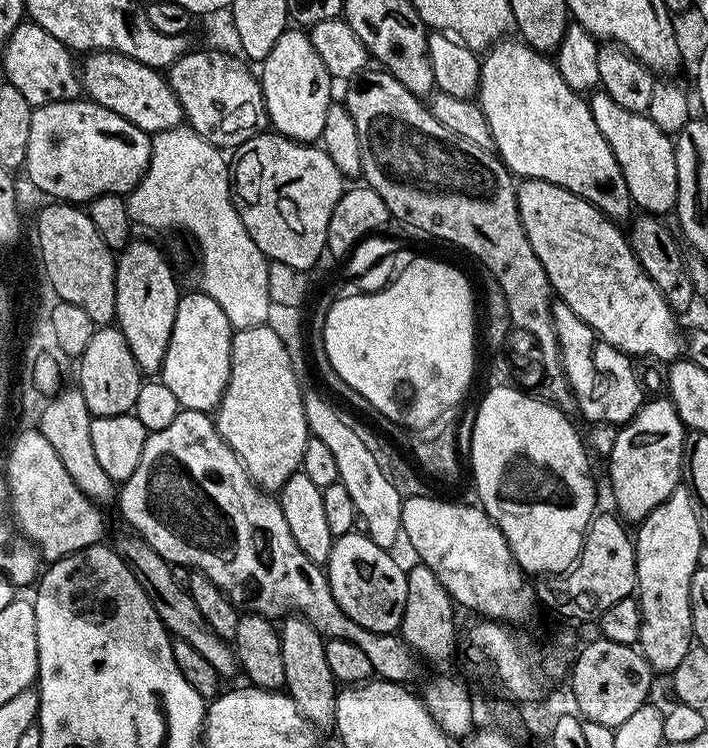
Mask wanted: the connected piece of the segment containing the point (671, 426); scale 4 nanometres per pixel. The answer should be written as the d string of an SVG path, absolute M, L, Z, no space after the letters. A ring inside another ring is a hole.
M667 398L661 400L645 399L640 409L620 428L618 439L614 441L614 450L606 458L608 480L612 483L612 500L616 503L615 511L625 521L639 522L648 517L654 506L662 506L674 489L681 487L684 471L684 437L686 429L678 418L678 410Z

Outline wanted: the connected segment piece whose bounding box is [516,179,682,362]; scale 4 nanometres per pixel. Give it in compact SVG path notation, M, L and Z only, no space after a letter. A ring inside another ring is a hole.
M521 179L516 184L518 214L524 227L530 246L542 262L548 275L548 283L558 297L559 303L570 306L582 322L586 322L596 331L600 339L610 342L629 358L653 356L656 360L671 362L681 355L682 332L676 329L677 313L667 304L663 291L647 276L646 270L636 260L629 244L629 237L622 231L621 225L598 211L590 202L576 196L562 186L545 180Z

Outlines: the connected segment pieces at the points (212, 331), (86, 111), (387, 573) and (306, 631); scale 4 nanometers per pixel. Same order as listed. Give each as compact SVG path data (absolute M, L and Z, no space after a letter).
M199 290L185 291L174 314L174 330L166 346L166 358L159 379L178 398L181 409L215 413L230 378L234 329L222 306Z
M77 98L75 100L59 100L53 104L41 104L33 107L32 117L30 118L30 143L26 145L26 162L23 171L28 172L28 180L40 192L45 192L48 198L56 202L67 202L77 206L84 206L94 198L102 194L114 194L115 196L124 196L138 186L138 182L144 177L144 171L148 169L150 162L150 150L152 149L152 136L147 132L138 130L134 122L126 122L122 114L114 114L114 110L106 110L106 106L98 106L90 99Z
M355 531L333 539L330 558L326 565L330 590L338 606L358 626L371 632L392 634L402 622L406 610L408 573L387 548L378 546L368 535Z
M288 618L284 622L278 628L282 642L282 662L286 666L284 688L306 720L317 726L331 725L336 719L338 678L330 670L330 662L326 658L325 637L314 630L314 626L310 626L307 618Z

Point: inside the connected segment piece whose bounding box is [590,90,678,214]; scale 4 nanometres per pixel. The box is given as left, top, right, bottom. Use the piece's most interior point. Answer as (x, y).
(647, 156)

